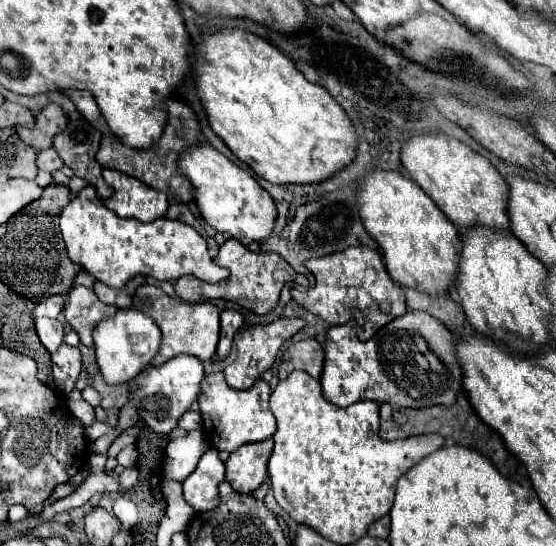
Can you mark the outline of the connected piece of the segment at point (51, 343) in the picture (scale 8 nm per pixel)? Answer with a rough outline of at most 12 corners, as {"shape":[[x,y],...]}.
{"shape":[[37,319],[37,335],[49,353],[63,343],[63,323]]}

